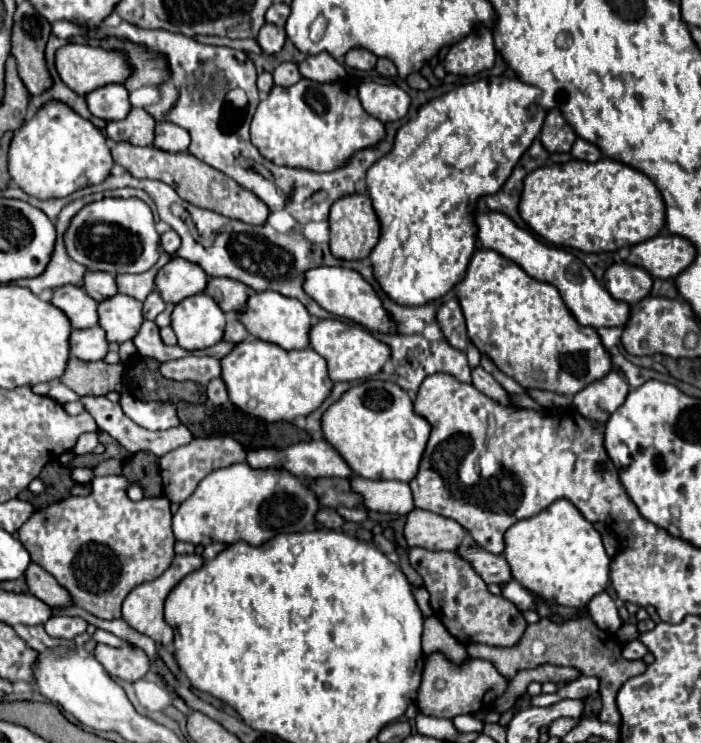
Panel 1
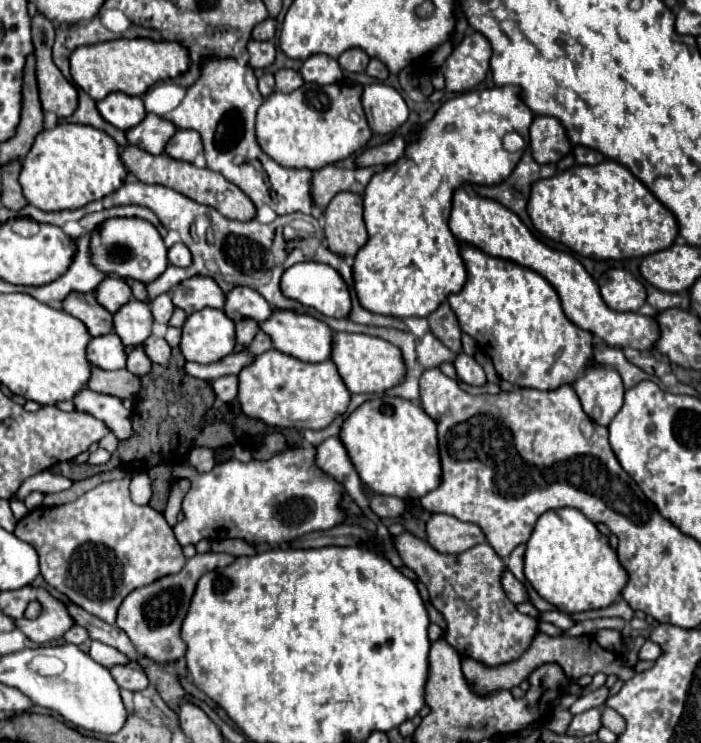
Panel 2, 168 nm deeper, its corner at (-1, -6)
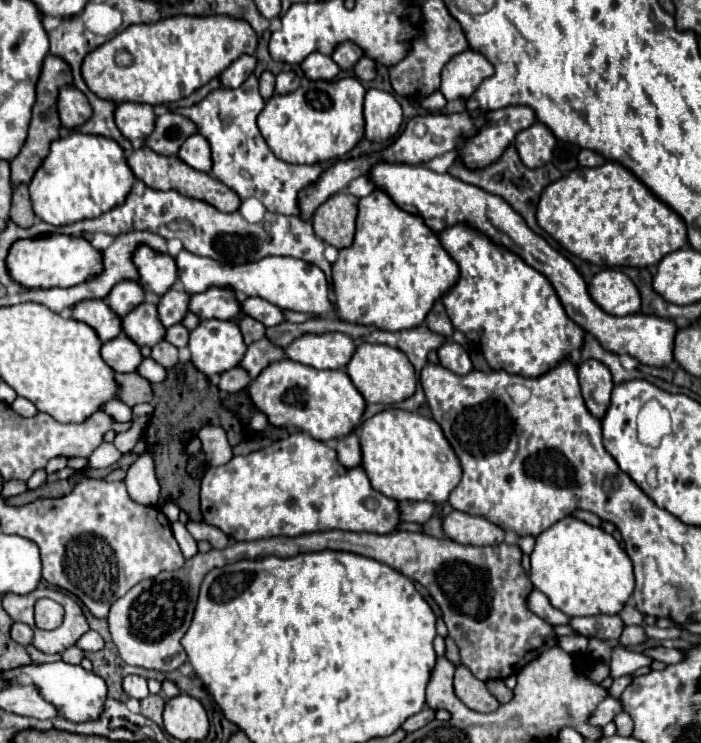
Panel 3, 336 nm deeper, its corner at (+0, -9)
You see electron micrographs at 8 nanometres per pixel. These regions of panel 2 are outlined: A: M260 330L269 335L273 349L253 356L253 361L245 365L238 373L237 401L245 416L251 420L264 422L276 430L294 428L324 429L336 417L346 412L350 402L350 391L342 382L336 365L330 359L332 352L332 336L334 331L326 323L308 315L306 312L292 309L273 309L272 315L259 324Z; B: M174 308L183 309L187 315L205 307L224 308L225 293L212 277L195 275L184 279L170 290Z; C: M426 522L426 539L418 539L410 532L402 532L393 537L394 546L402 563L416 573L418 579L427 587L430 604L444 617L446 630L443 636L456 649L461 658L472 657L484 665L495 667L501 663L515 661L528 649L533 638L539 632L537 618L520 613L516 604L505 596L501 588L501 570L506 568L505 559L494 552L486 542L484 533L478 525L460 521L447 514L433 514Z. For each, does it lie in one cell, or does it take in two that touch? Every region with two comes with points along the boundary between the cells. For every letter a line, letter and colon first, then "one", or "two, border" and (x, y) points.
A: two, border (273, 348), (277, 348), (281, 352), (306, 362), (329, 359)
B: one
C: two, border (424, 540), (439, 552), (444, 553), (462, 552), (474, 544), (485, 542)

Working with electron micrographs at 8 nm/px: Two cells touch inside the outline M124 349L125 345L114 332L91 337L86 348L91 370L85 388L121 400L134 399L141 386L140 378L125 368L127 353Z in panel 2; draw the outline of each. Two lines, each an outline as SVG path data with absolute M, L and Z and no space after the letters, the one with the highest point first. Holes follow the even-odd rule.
M111 332L99 337L91 337L86 348L86 357L93 367L116 370L126 367L127 353L120 337Z
M91 366L85 388L95 393L105 393L118 399L135 398L140 389L140 378L128 369L104 370Z

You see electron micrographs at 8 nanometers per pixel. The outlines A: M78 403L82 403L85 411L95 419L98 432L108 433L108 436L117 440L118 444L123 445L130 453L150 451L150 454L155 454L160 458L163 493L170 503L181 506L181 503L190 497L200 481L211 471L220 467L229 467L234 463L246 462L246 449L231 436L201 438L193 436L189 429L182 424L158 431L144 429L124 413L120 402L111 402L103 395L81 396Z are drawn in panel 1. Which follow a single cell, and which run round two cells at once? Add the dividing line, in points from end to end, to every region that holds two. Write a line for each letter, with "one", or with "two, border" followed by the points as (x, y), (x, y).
A: two, border (194, 437), (176, 447), (159, 457)

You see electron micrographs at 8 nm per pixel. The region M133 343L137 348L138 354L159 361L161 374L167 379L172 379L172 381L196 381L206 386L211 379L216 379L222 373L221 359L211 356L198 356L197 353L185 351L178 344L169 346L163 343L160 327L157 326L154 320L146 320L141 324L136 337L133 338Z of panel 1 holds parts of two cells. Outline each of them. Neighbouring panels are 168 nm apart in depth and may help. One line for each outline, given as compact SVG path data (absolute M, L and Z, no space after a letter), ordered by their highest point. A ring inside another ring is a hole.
M146 320L141 324L133 343L137 348L138 354L150 359L155 359L160 363L174 361L189 355L190 351L185 351L180 345L166 345L161 340L160 327L154 320Z
M197 353L160 363L160 370L164 377L172 381L196 381L204 386L222 373L221 359L198 356Z

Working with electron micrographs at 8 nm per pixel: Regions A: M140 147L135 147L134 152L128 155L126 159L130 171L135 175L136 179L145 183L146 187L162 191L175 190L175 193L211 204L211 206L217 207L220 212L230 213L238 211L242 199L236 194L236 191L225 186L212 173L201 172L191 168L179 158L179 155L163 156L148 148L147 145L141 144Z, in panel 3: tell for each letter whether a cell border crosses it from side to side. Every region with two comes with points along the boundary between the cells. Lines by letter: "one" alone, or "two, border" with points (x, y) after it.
A: one

